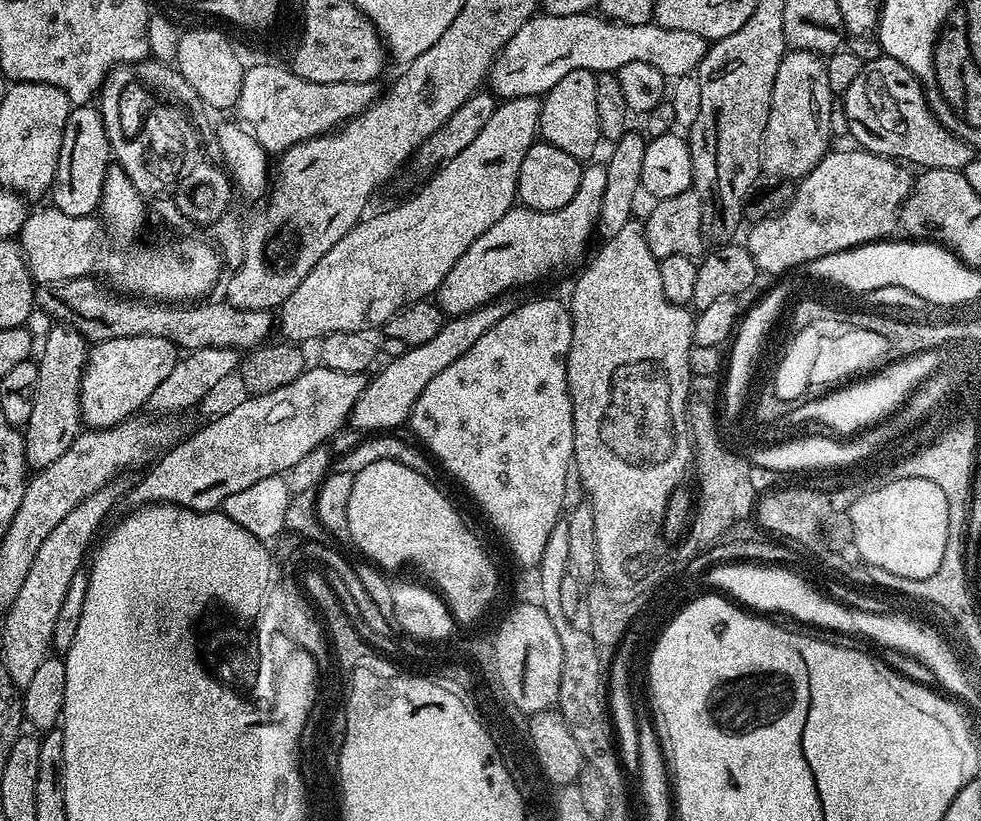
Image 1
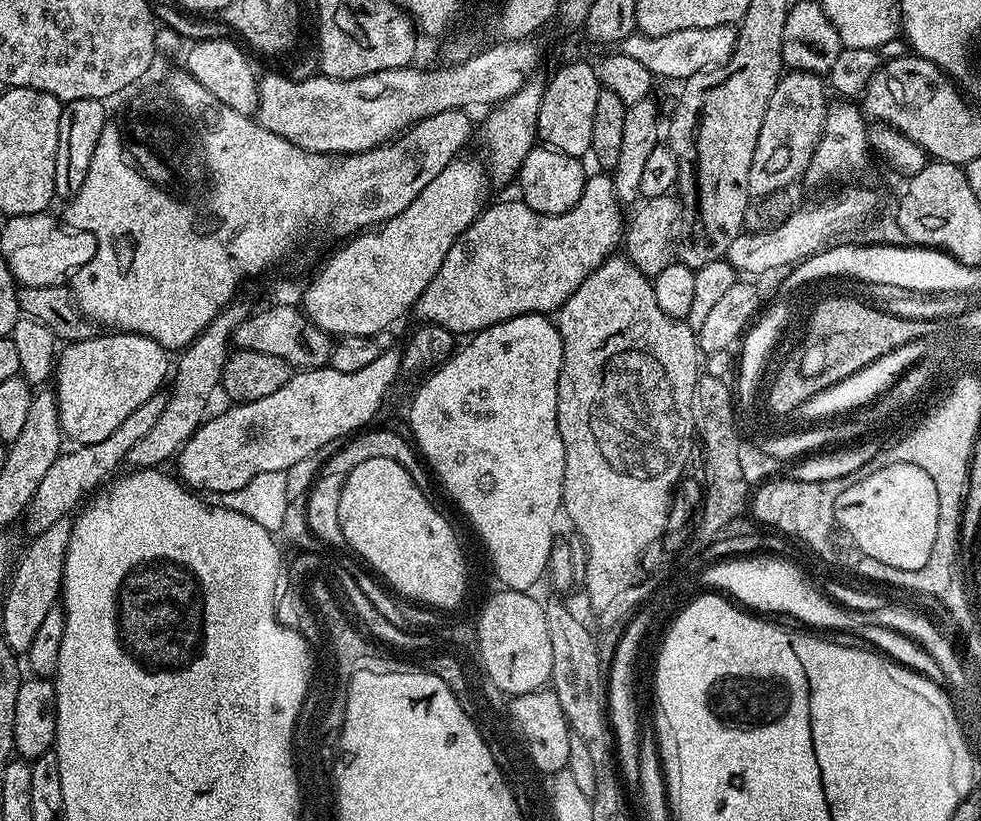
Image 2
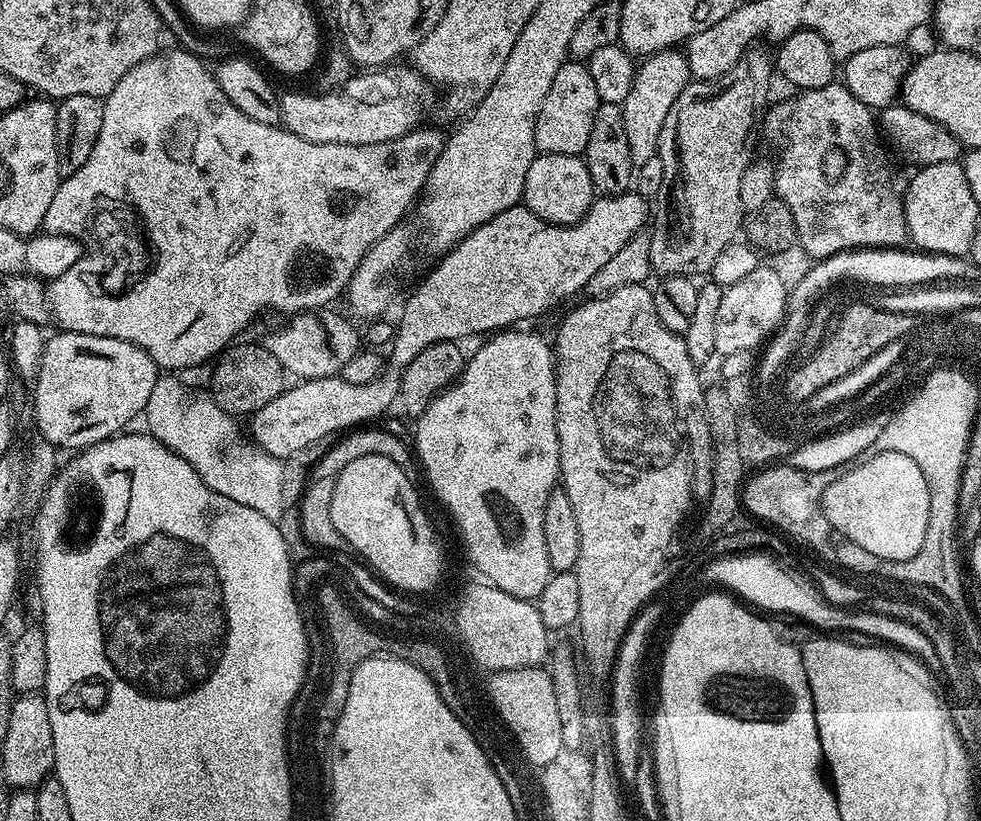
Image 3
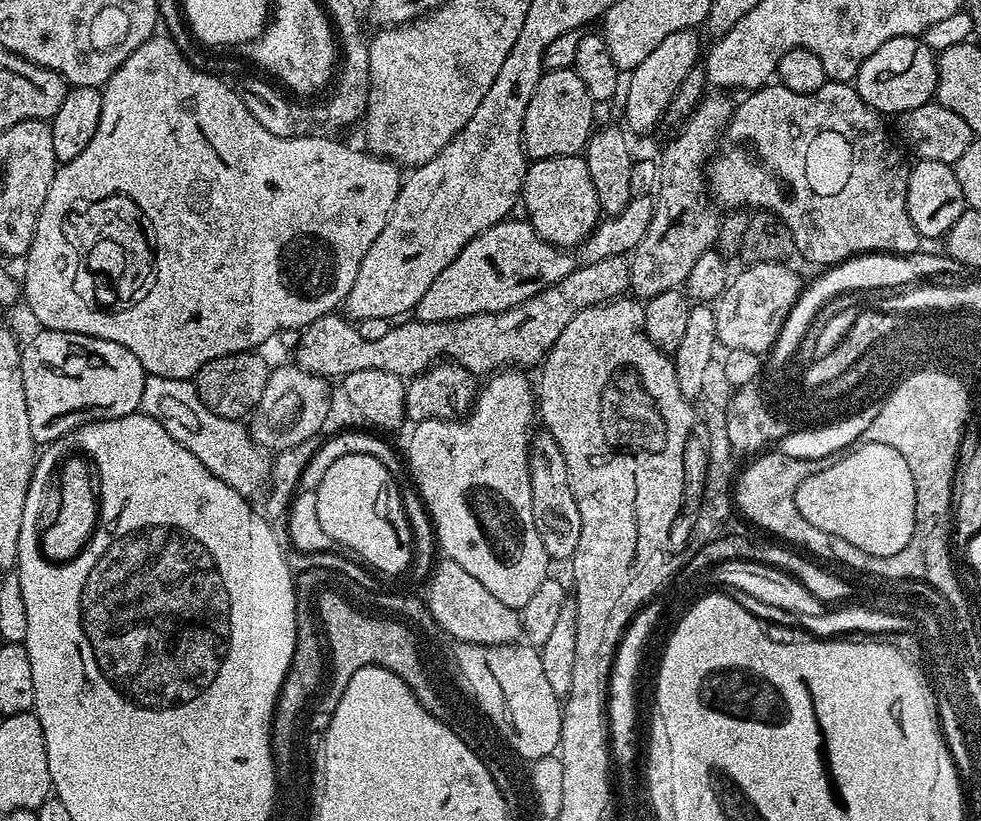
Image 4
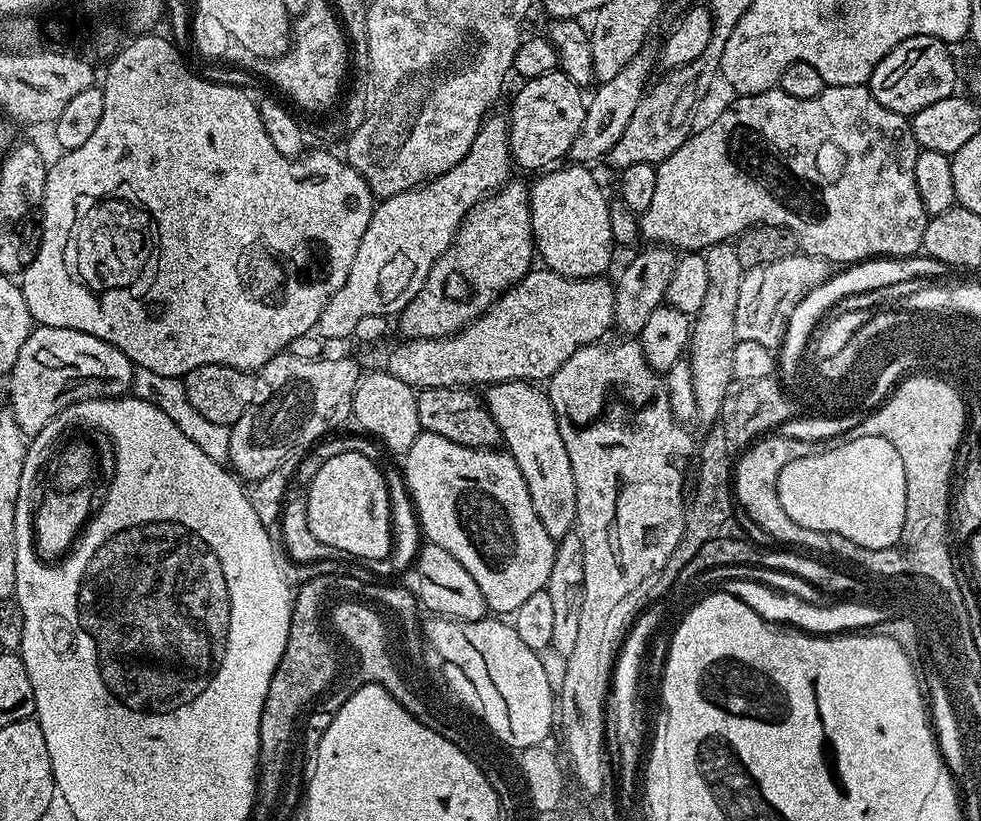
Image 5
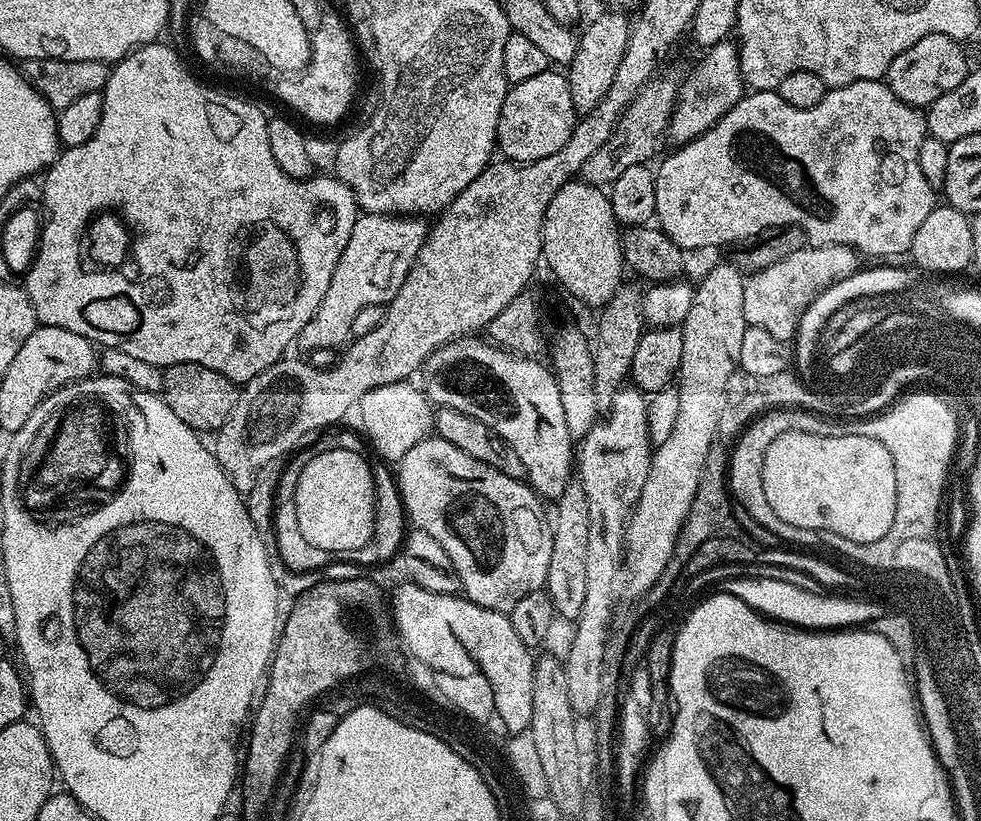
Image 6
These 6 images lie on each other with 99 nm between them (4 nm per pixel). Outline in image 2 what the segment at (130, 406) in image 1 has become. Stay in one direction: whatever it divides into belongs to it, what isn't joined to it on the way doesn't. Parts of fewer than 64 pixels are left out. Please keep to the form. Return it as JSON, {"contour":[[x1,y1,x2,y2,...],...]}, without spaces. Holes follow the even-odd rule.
{"contour":[[116,332,115,334,104,334,108,336,100,336,94,334,89,340,74,340,67,345,68,348,59,353,58,359,55,361,54,369,54,391,56,394,56,405,58,406,58,414,60,415,60,431,64,433,69,441,75,442,77,445,93,444,94,442,102,442,106,438,110,438,110,434,114,434,114,430,118,430,118,426,122,426,122,422,126,422,126,418,130,414,134,414,134,410,138,410,138,406,142,406,142,402,146,402,156,392,161,391,165,387,166,381,170,376,170,360,168,364,169,353,159,344,154,342,148,336,137,336,134,332]]}

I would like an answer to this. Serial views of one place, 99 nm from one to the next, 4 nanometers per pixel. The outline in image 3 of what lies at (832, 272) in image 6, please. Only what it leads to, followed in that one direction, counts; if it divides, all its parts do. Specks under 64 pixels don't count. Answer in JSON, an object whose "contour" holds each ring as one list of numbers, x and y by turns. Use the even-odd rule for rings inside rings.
{"contour":[[764,266,750,270,750,274,742,278,742,282,734,282,734,286,724,289,718,315,714,317,716,356,723,358,726,354,735,354,738,350,757,351,783,322,789,289,789,285,784,285,783,278,774,269]]}

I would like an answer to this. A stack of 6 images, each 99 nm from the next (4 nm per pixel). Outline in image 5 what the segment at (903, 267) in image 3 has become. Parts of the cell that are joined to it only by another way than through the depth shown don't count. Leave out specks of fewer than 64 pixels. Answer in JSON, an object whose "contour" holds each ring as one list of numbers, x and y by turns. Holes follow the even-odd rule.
{"contour":[[917,254,915,256,901,256,899,258,873,258,870,260,861,260,858,264,850,264,841,267,839,270,833,271,826,282,822,282,822,286,814,286,814,290,810,290,810,294,806,294,806,298,802,298,802,302,798,302,798,306,794,306,794,314,790,314,790,322,786,326,786,334,784,340,780,344,779,353,783,363,792,365,794,360,800,355,800,350,804,347,805,336,808,336,809,328,815,323,816,316,824,309,829,309,844,302,847,296,860,296,863,292,876,292,879,288,892,288,895,284,908,284,911,280,922,280,918,282,932,282,940,278,940,268,944,264,932,259,931,256]]}

